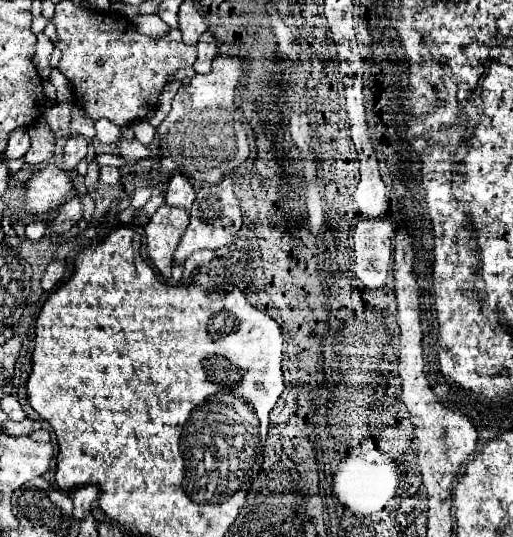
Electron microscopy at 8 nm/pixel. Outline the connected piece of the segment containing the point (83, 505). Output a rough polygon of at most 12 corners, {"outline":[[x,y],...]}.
{"outline":[[81,486],[73,492],[73,516],[83,520],[91,502],[99,496],[95,486]]}

